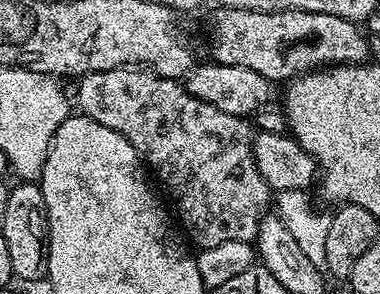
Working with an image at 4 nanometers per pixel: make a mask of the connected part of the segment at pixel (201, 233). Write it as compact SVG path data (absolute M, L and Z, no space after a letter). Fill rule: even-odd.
M142 66L94 71L82 76L78 83L79 92L75 95L78 110L93 121L121 133L153 175L155 170L156 177L163 182L168 197L179 210L185 235L187 230L186 238L191 238L196 248L221 245L225 241L254 244L259 222L268 210L267 202L270 199L272 202L273 190L258 172L252 147L253 127L244 116L221 113L221 109L190 95L180 80L166 79Z

